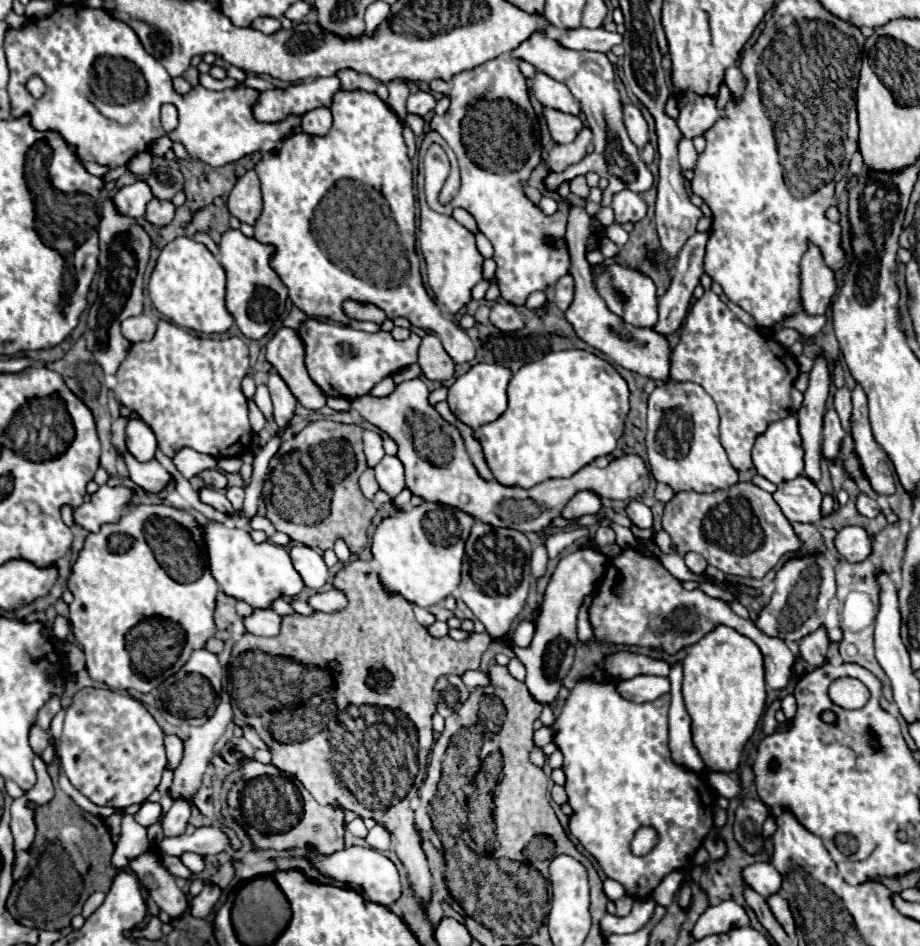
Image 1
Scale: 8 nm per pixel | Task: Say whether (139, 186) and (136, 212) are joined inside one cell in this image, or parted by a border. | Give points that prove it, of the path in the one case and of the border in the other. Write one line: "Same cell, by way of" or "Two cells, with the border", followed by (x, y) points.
Same cell, by way of (140, 199)

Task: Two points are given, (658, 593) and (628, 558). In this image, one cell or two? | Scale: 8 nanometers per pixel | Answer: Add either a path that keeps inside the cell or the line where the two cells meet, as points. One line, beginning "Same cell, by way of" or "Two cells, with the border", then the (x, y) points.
Same cell, by way of (649, 597)

